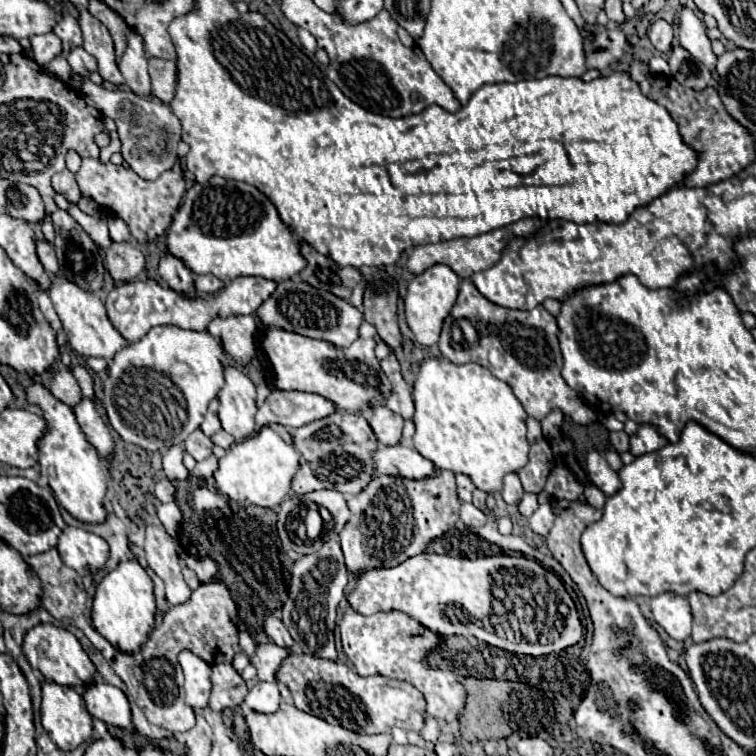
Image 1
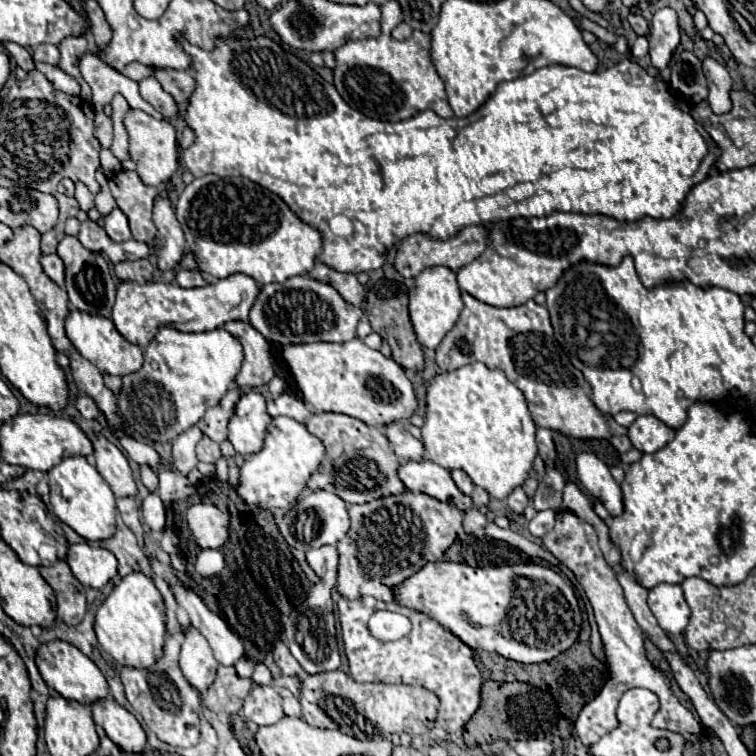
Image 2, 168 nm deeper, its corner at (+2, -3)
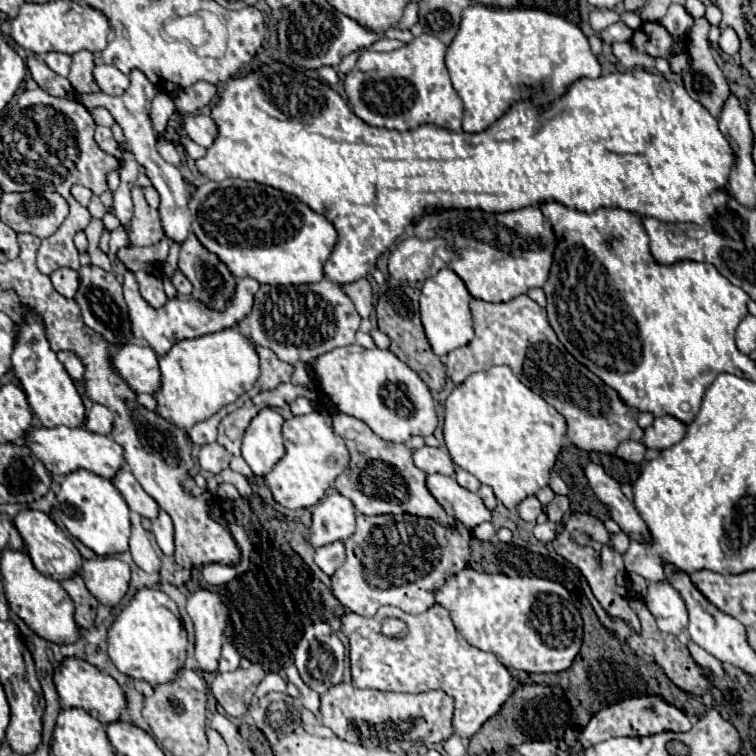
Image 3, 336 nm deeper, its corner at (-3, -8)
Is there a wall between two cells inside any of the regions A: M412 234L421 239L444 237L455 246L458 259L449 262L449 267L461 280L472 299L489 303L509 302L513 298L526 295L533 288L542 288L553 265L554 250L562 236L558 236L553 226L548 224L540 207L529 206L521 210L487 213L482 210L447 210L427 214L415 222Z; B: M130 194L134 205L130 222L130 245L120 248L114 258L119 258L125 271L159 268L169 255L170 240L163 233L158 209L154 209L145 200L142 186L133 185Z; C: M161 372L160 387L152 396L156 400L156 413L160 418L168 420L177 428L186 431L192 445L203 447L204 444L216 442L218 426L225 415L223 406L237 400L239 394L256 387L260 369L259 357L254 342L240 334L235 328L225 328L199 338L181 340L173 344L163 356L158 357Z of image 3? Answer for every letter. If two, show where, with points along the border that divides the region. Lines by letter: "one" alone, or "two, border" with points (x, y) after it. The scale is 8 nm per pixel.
A: one
B: two, border (164, 237), (151, 245), (130, 245)
C: two, border (222, 412), (215, 412), (208, 418), (197, 421), (186, 431)

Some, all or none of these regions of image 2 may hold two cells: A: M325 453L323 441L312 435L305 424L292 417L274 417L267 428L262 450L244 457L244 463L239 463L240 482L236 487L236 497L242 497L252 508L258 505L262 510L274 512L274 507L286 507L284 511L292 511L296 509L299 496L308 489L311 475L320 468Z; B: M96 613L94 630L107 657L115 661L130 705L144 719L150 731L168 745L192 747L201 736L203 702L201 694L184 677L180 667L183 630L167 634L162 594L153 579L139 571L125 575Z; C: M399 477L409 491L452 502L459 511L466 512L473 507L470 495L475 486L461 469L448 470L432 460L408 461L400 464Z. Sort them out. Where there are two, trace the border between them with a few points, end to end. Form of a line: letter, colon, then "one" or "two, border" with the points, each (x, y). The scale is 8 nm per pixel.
A: one
B: two, border (167, 634), (164, 638), (161, 657), (149, 667), (134, 668), (132, 666), (115, 664)
C: two, border (451, 470), (450, 476), (453, 482), (469, 496)

